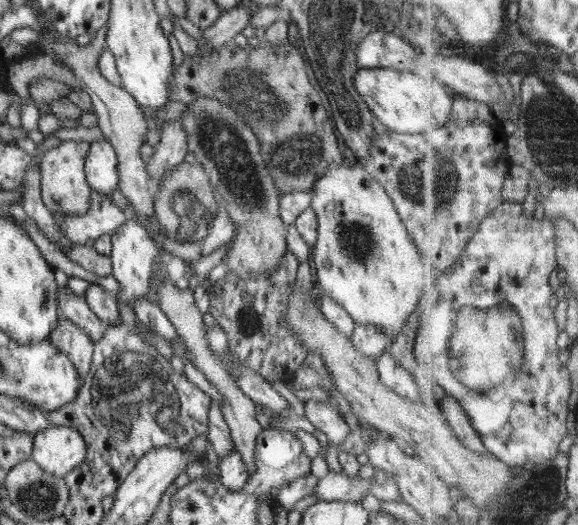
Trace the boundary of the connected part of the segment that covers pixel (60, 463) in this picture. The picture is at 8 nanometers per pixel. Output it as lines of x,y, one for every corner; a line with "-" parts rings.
52,427
33,435
30,458
48,474
64,478
84,462
87,453
84,437
70,427

